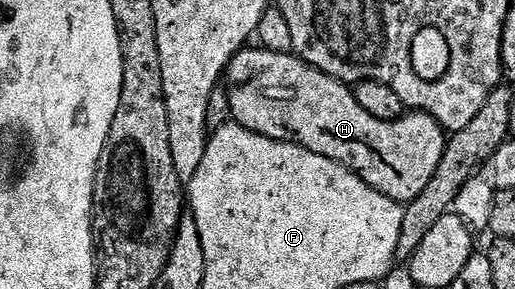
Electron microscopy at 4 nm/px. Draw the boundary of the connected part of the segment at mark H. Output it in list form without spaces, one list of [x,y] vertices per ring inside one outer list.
[[[259,45],[238,51],[227,66],[225,90],[234,122],[258,135],[282,143],[295,143],[347,167],[357,177],[361,177],[361,181],[377,189],[377,193],[400,205],[411,203],[421,197],[421,193],[425,193],[425,187],[429,185],[429,181],[433,181],[433,173],[437,173],[437,167],[441,165],[441,157],[447,148],[448,136],[432,115],[417,111],[404,114],[401,119],[377,121],[377,117],[365,113],[365,109],[357,105],[357,97],[348,84],[321,73],[321,69],[309,65],[294,53],[268,51]]]

